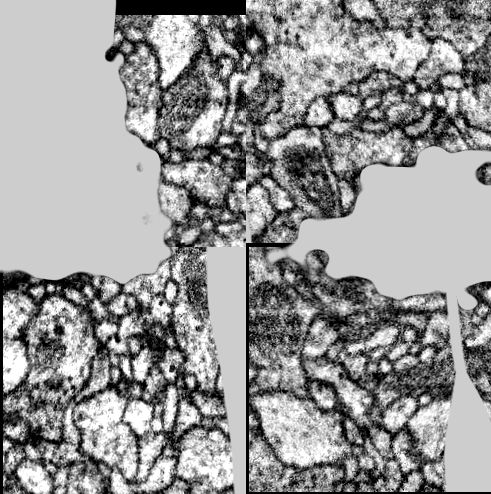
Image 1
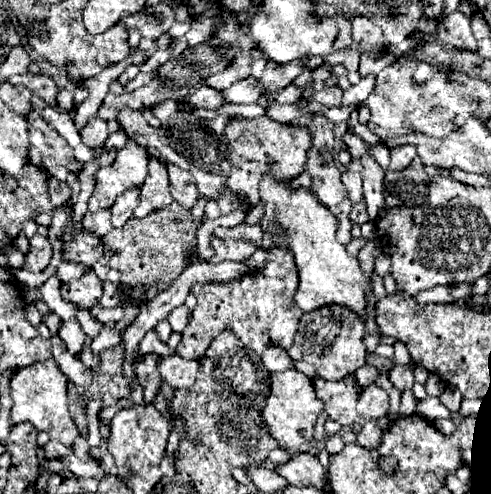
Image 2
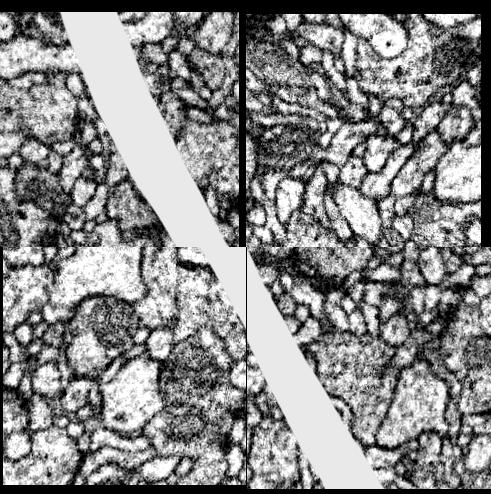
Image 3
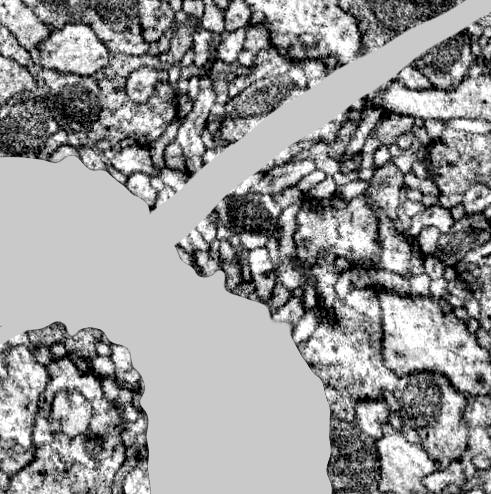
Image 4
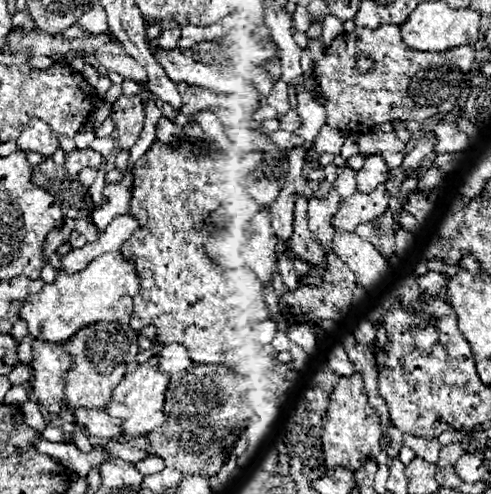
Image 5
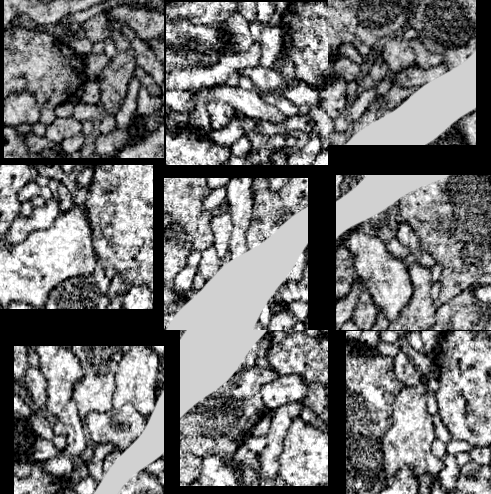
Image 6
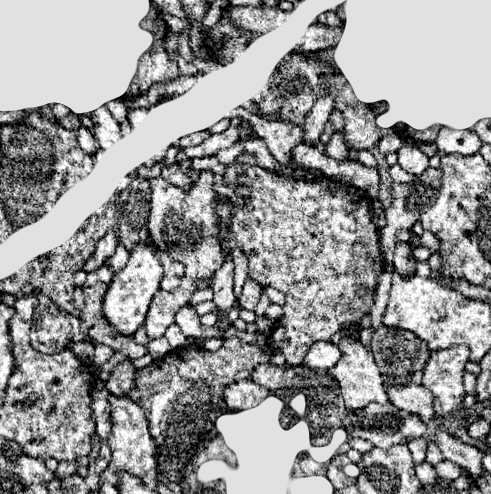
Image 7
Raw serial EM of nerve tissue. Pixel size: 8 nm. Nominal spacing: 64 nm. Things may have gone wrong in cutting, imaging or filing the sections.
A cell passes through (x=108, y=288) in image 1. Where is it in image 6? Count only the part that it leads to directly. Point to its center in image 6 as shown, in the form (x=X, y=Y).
(x=417, y=316)

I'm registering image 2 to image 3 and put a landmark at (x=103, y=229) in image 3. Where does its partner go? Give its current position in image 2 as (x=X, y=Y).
(x=329, y=222)

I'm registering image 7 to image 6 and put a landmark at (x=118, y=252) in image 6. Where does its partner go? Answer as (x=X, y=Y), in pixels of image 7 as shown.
(x=352, y=306)

